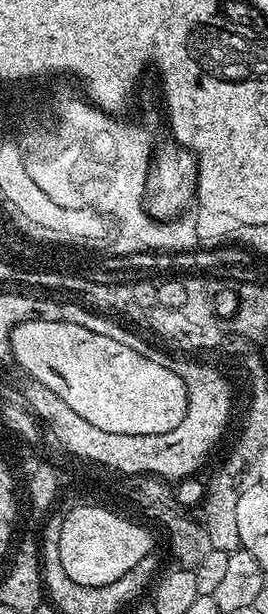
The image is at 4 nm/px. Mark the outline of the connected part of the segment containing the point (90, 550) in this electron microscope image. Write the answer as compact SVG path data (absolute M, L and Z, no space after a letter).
M79 504L60 517L59 557L71 582L80 586L107 586L127 570L139 566L154 551L153 536L141 524L120 516L120 511L99 505Z

